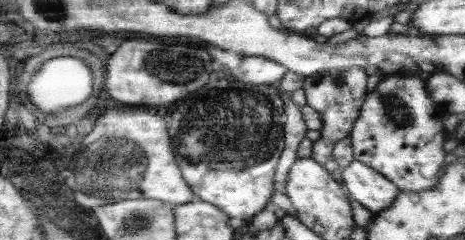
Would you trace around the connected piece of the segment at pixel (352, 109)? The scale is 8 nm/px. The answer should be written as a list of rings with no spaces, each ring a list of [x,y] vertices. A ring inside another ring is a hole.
[[[349,67],[349,69],[333,69],[325,73],[314,73],[304,79],[302,88],[305,92],[307,105],[316,109],[322,116],[322,128],[320,138],[313,143],[312,158],[319,163],[331,177],[336,180],[342,179],[342,169],[333,156],[335,144],[349,135],[353,124],[359,117],[359,109],[365,99],[365,83],[367,75],[361,67]]]

